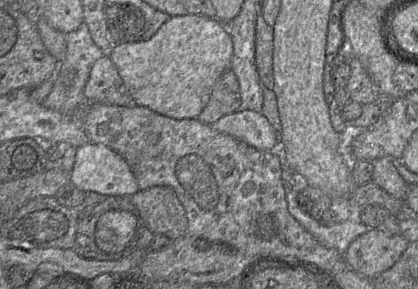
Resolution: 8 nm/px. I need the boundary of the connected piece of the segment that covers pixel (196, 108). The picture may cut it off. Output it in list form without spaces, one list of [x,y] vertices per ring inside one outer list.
[[[172,16],[148,41],[113,45],[109,54],[138,106],[166,117],[194,119],[206,106],[220,76],[231,66],[233,42],[217,18]]]

